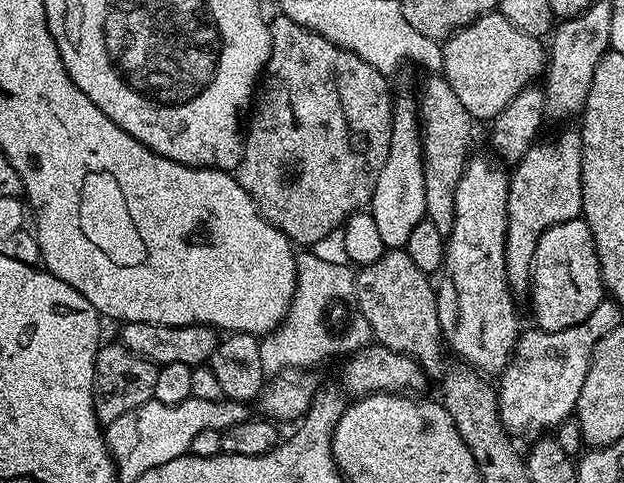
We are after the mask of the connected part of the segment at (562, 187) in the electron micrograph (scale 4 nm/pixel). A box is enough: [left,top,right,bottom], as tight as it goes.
[506,131,582,297]

